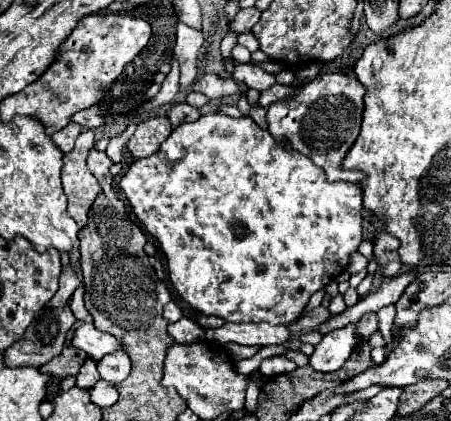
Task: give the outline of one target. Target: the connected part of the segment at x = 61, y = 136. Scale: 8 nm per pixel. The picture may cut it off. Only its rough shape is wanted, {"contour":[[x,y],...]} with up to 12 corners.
{"contour":[[67,124],[55,132],[51,140],[55,146],[69,154],[75,138],[83,132],[79,124]]}

